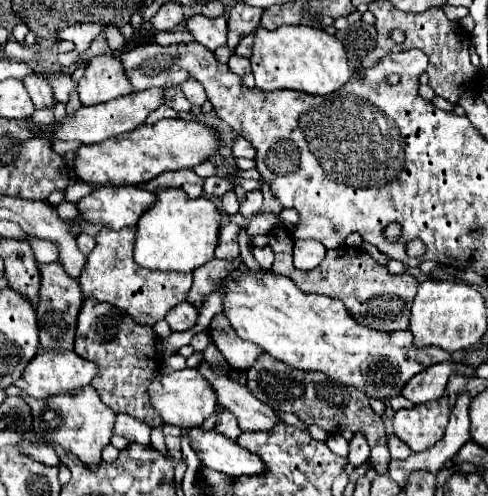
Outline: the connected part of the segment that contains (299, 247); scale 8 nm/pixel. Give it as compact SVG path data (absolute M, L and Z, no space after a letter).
M296 240L294 242L294 266L300 270L312 270L324 260L326 248L316 240Z

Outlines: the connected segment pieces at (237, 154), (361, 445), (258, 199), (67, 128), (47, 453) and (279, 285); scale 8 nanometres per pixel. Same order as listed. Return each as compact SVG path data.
M238 136L238 138L234 140L232 154L234 154L234 158L248 158L248 160L256 160L256 148L252 148L252 144L250 144L248 140L244 140L242 136Z
M356 434L356 436L350 440L348 462L350 462L354 468L360 468L362 464L368 462L368 456L370 456L370 448L368 448L368 444L366 444L364 434Z
M260 190L248 192L246 200L240 204L240 214L242 216L254 216L254 214L258 214L260 208L262 208L262 200L264 200L264 196L262 196Z
M148 88L148 90L132 92L128 96L104 102L104 104L82 106L72 118L66 116L62 124L54 124L50 128L50 132L52 132L52 136L56 140L78 140L82 144L104 142L104 140L108 140L112 136L118 136L118 134L124 134L124 132L132 132L136 126L144 124L148 114L164 104L164 92L166 92L164 88Z
M24 440L24 442L20 442L18 444L18 450L20 452L24 452L26 456L30 456L30 458L34 458L34 460L40 460L40 462L44 462L46 466L54 466L54 464L60 464L60 458L58 458L58 454L52 450L52 448L48 448L48 446L44 446L44 444L30 444L28 440Z
M248 270L238 282L228 282L222 312L242 340L258 344L276 360L298 370L322 372L334 382L356 386L368 398L384 402L400 396L414 374L450 360L450 354L438 346L416 348L408 330L378 332L366 328L340 300L324 294L304 294L292 280L272 272L254 274Z

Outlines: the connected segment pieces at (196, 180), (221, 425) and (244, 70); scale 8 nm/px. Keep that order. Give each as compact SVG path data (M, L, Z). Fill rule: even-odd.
M174 170L174 172L164 172L150 182L140 184L140 188L154 192L154 190L166 190L166 188L180 188L184 190L190 198L202 196L202 178L196 176L194 170Z
M222 408L218 410L218 424L214 426L214 430L224 434L230 440L236 440L242 434L242 430L238 428L236 418L232 418L232 414L228 414L228 410L222 410Z
M232 54L230 60L228 60L228 68L238 74L238 76L244 76L244 74L250 74L250 60L248 58L242 58L238 54Z

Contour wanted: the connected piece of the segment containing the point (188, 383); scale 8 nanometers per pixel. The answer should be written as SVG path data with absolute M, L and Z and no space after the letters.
M184 368L170 374L160 374L156 382L152 382L152 386L148 388L148 394L164 424L176 424L180 428L194 428L202 424L214 410L218 410L216 392L198 368Z

